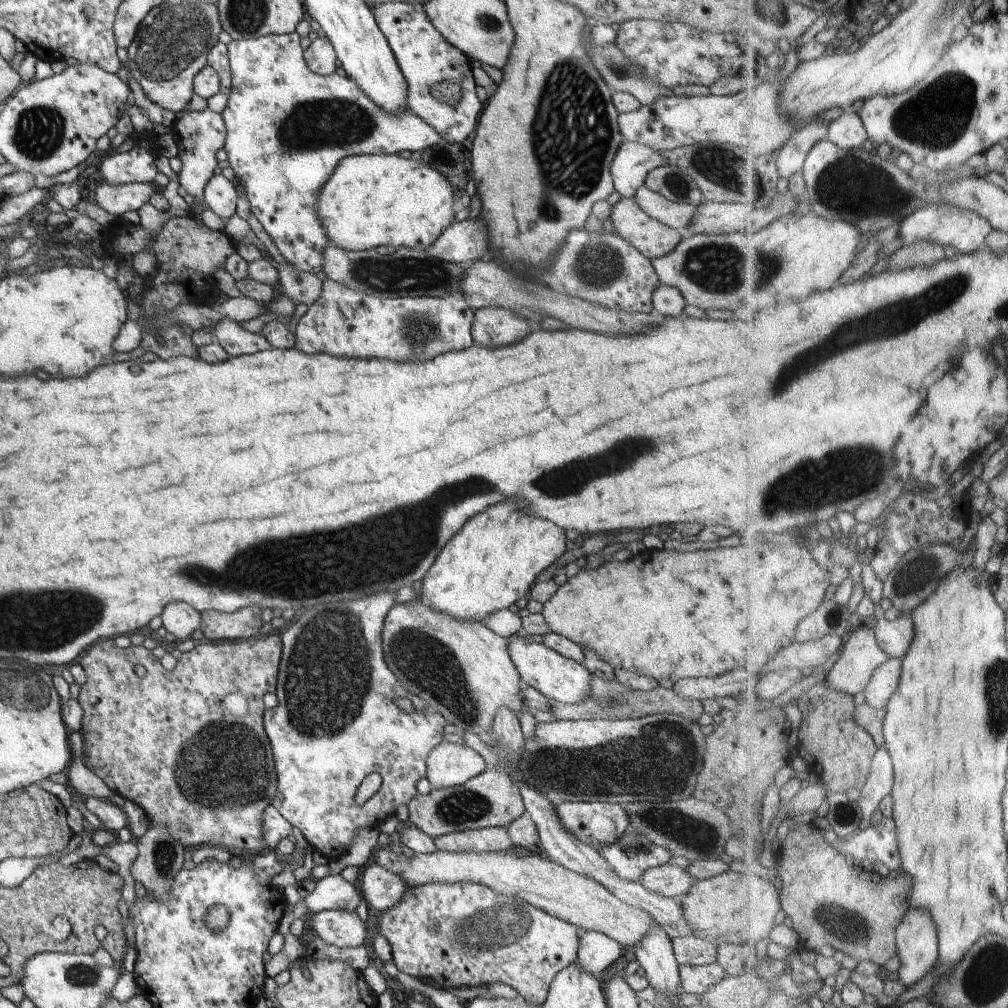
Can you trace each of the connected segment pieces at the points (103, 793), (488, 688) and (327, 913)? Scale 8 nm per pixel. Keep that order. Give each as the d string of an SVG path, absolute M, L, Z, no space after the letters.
M80 731L69 733L69 747L72 755L66 783L69 790L76 791L81 798L98 797L110 800L110 797L116 792L112 792L102 779L99 779L82 763L83 736Z
M422 598L413 599L404 603L396 603L386 615L383 631L382 631L382 648L384 653L384 660L388 665L388 668L394 672L399 678L399 681L407 688L408 691L414 693L418 698L422 699L425 704L425 712L430 711L439 712L449 723L454 724L460 731L472 731L478 735L479 732L490 732L492 728L493 720L497 715L497 712L504 707L505 709L510 709L515 717L519 718L521 710L524 711L526 708L522 703L522 698L520 697L520 691L522 686L524 686L520 673L516 668L516 665L512 662L508 652L507 638L501 637L499 634L492 632L481 621L463 621L456 620L454 617L447 615L446 613L435 611L430 605L423 602Z
M325 908L316 911L312 918L315 936L326 944L345 949L356 948L366 942L365 922L356 912Z

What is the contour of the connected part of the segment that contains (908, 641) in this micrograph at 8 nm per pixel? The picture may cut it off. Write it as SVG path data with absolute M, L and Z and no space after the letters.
M901 616L893 621L882 619L876 630L877 640L894 659L904 659L916 638L916 623L912 616Z

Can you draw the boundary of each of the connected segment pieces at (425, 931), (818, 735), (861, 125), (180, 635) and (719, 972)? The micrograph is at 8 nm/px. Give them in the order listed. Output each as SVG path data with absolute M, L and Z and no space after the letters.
M454 883L451 885L443 884L427 884L419 887L408 887L402 898L388 908L387 911L382 911L382 918L379 921L380 935L388 940L391 946L392 960L400 973L407 974L411 977L416 977L418 980L425 982L436 982L441 988L462 988L463 986L480 986L483 984L508 984L515 988L520 996L531 1005L541 1005L547 997L549 986L552 979L570 963L576 960L577 950L579 949L579 937L576 933L576 926L566 922L565 920L550 916L542 909L536 908L534 905L519 899L518 897L504 897L495 893L491 888L484 885L472 883Z
M824 681L809 689L798 701L804 715L799 746L802 746L802 754L812 762L809 770L817 774L830 791L845 793L850 788L863 789L868 784L881 746L876 737L855 719L857 705L854 696L831 689Z
M851 109L831 124L829 140L844 148L851 149L862 147L866 140L871 139L869 128L861 113L854 112Z
M184 601L168 603L162 611L161 618L164 628L176 636L177 642L191 638L192 632L196 632L202 622L201 612Z
M718 962L694 966L679 965L679 973L681 988L701 996L707 988L720 982L728 975Z

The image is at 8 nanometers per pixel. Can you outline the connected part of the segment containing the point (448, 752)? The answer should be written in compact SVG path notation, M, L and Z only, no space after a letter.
M442 741L428 755L426 776L432 789L443 789L464 784L487 768L477 750L465 744Z

